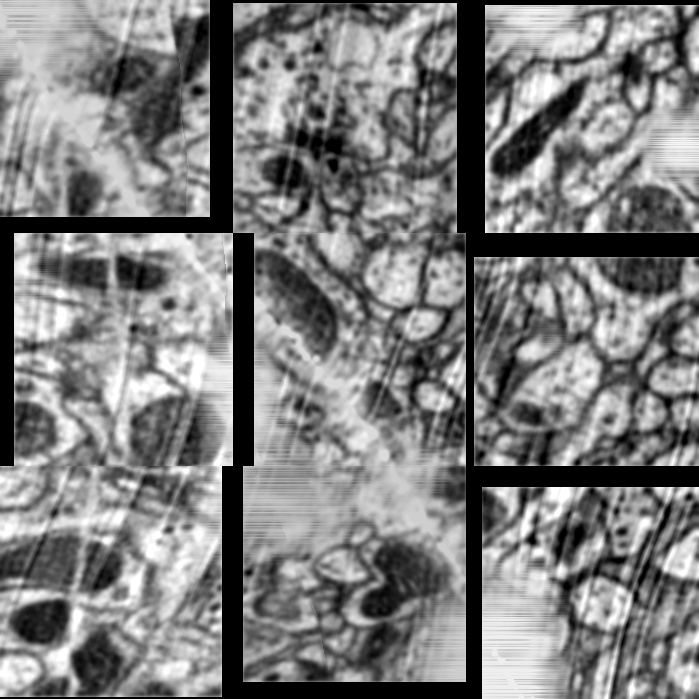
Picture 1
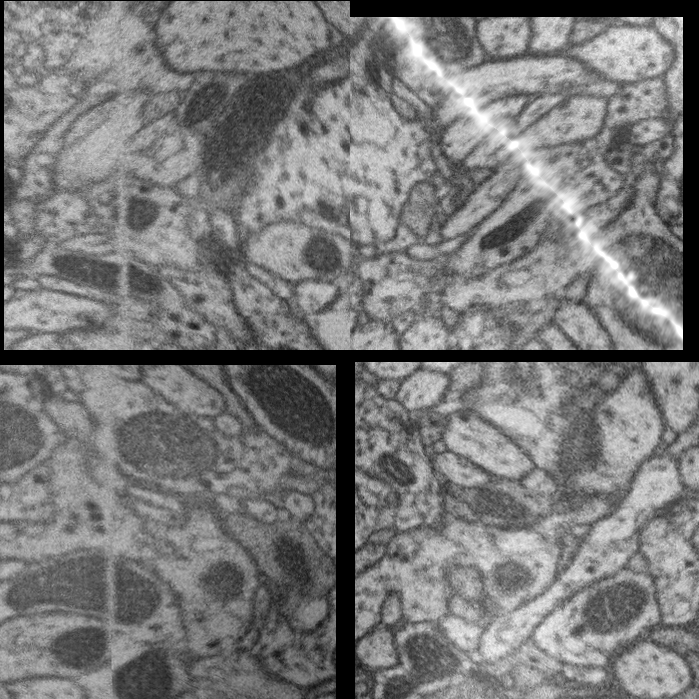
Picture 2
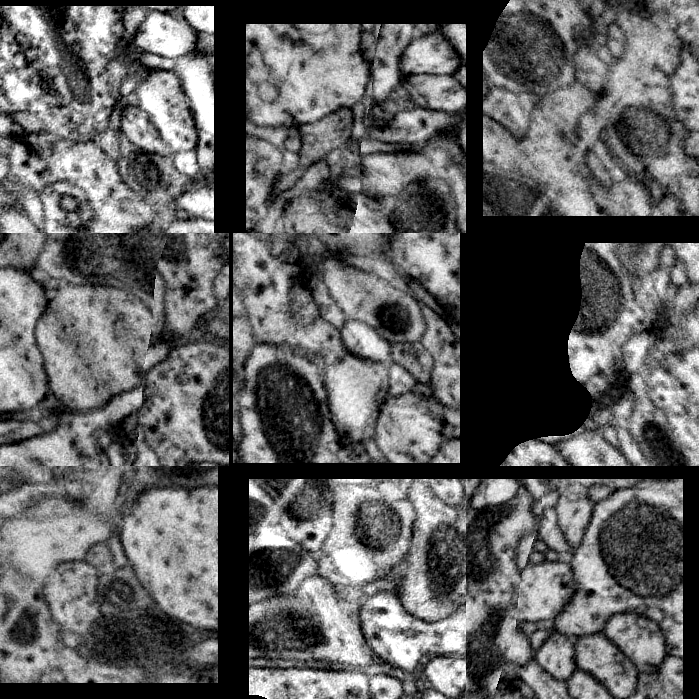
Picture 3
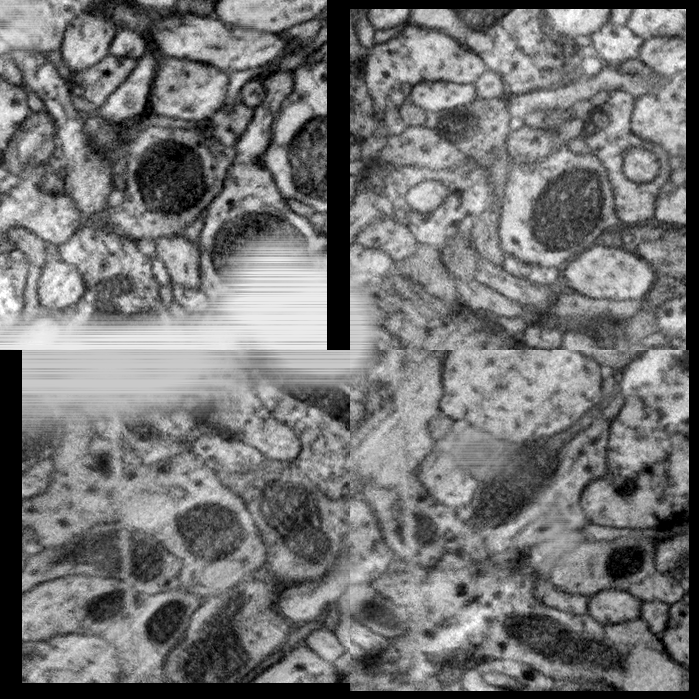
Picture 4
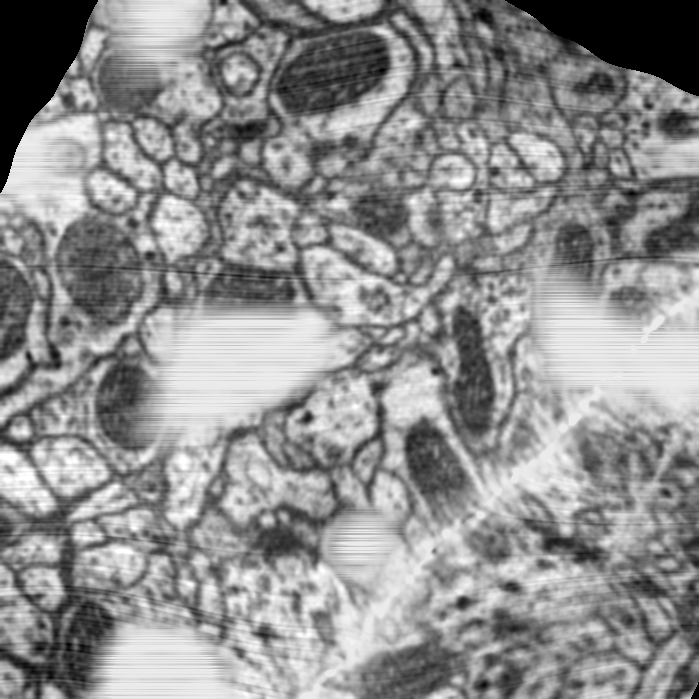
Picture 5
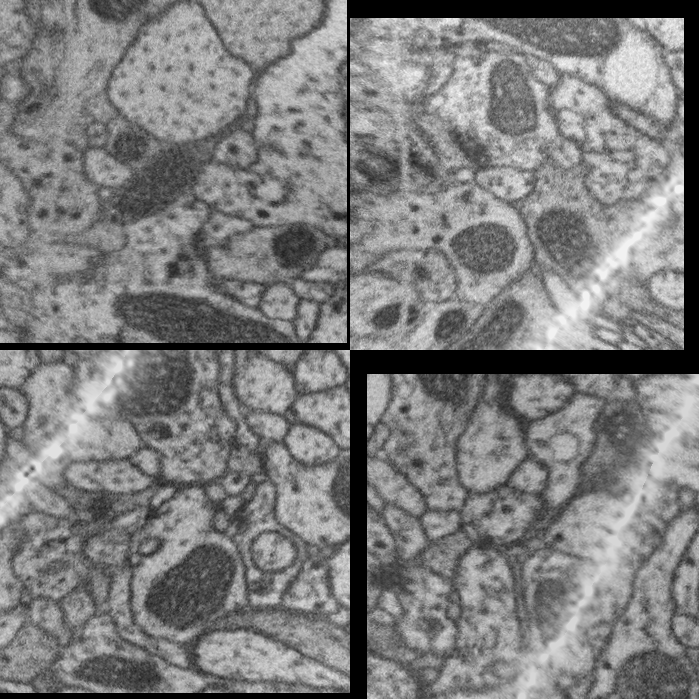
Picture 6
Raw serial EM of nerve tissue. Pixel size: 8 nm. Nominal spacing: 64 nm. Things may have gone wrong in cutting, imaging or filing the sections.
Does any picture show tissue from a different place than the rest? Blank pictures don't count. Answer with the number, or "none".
none

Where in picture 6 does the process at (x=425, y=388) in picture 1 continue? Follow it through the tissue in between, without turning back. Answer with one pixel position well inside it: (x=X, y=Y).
(x=111, y=477)

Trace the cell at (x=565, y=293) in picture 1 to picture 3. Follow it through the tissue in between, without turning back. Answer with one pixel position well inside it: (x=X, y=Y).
(x=574, y=509)

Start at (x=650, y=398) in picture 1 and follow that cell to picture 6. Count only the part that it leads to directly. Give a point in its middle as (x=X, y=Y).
(x=276, y=429)

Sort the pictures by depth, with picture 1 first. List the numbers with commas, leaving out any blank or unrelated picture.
1, 2, 3, 4, 5, 6

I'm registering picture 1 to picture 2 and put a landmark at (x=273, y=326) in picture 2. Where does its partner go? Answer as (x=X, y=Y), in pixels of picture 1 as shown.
(x=258, y=233)

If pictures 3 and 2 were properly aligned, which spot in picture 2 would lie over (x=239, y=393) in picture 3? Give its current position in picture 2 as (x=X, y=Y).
(x=252, y=416)

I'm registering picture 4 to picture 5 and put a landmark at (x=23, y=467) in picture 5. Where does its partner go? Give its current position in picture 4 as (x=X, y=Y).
(x=225, y=60)

